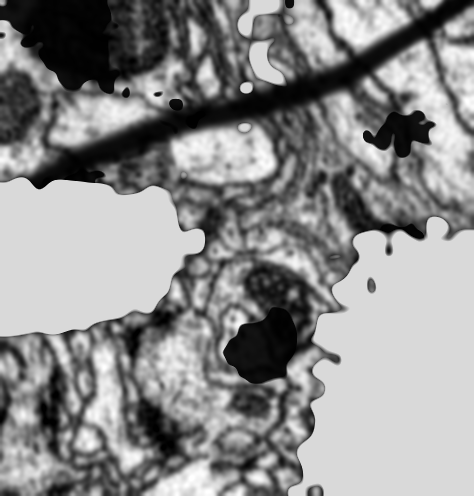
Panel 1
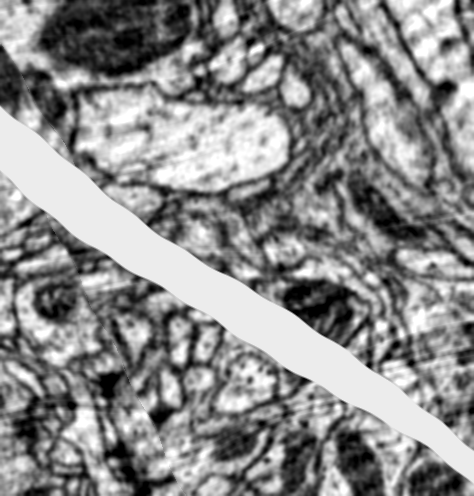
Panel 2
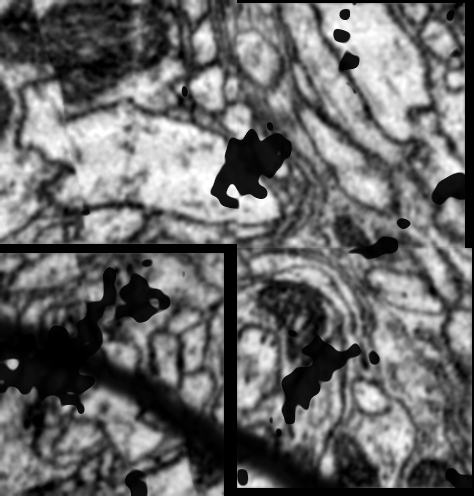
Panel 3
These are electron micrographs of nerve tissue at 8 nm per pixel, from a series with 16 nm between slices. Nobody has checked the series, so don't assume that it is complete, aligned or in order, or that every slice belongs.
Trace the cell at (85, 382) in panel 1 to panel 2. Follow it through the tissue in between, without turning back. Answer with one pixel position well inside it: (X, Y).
(63, 413)

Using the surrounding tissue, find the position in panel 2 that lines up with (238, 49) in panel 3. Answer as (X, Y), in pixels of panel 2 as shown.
(272, 6)

